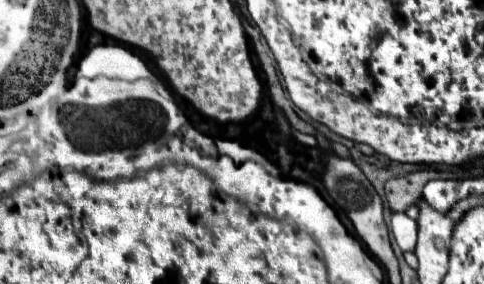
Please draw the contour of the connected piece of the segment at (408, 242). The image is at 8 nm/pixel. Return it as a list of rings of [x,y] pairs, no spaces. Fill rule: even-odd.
[[[393,213],[391,215],[391,233],[393,233],[393,237],[395,237],[395,241],[403,253],[415,250],[417,225],[405,213]]]

